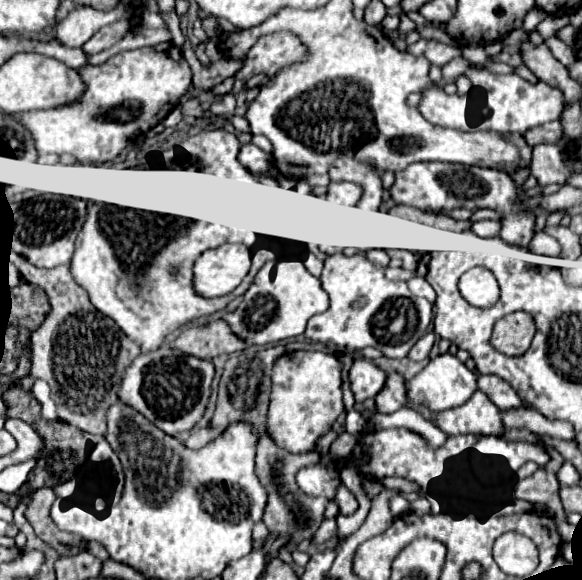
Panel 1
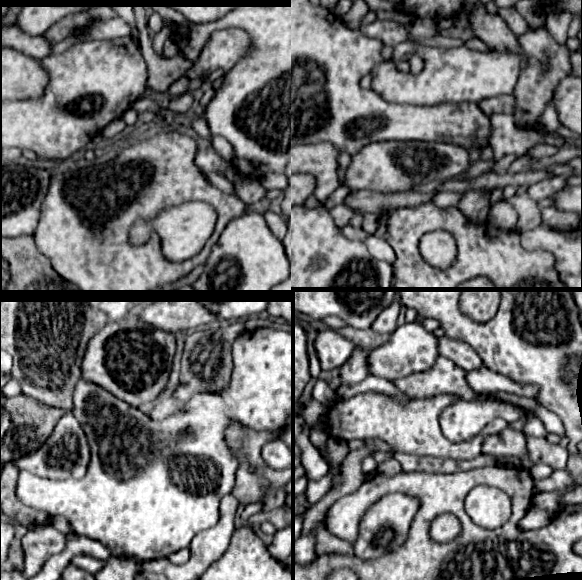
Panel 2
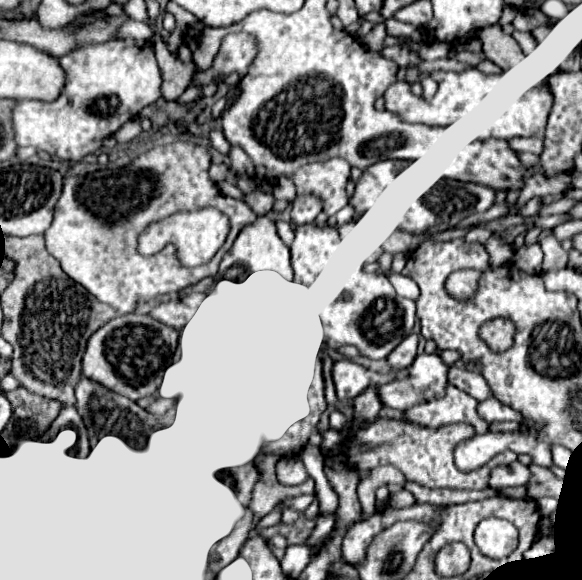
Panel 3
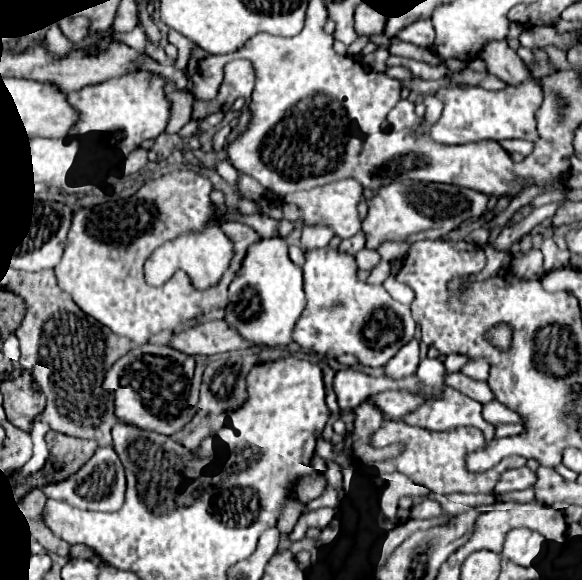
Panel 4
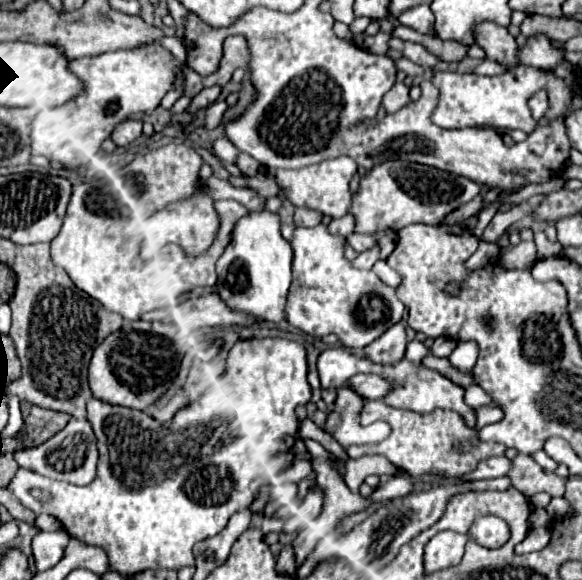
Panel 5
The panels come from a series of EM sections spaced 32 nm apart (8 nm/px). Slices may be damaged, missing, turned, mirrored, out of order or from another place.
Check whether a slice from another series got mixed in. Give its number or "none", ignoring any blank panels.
none

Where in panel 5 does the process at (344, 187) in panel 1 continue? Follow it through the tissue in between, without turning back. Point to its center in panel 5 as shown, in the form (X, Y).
(304, 217)

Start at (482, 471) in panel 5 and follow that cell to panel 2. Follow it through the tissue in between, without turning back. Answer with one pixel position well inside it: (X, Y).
(507, 443)

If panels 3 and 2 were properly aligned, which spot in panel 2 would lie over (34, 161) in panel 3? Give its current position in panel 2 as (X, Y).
(21, 162)

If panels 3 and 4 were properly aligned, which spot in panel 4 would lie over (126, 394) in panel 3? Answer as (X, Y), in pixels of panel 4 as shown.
(162, 430)

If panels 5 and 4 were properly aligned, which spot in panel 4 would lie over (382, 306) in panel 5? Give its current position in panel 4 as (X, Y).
(394, 325)

